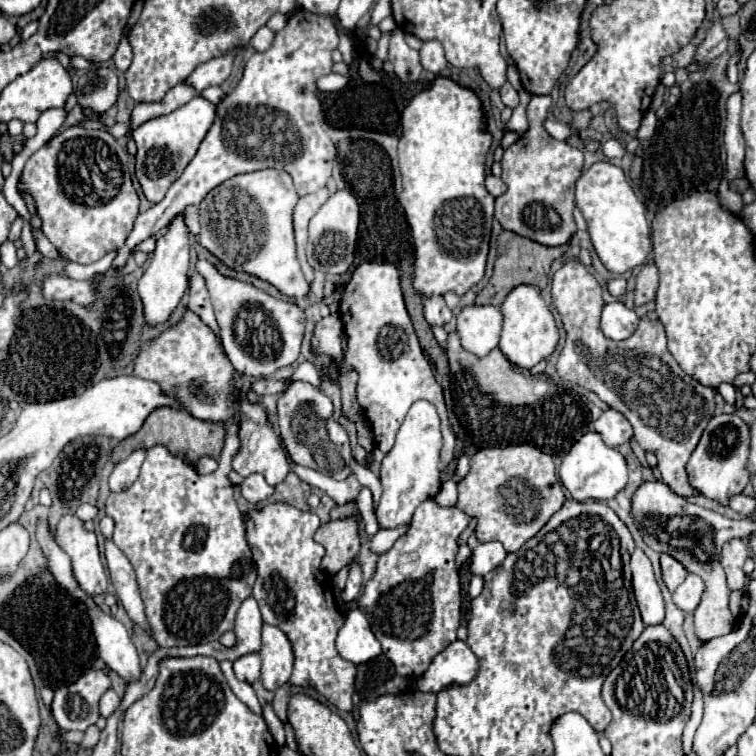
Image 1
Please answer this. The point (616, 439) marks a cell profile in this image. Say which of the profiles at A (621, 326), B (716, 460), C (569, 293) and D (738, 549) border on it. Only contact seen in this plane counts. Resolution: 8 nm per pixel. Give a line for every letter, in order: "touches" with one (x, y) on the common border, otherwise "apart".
A: apart
B: apart
C: touches (624, 418)
D: apart

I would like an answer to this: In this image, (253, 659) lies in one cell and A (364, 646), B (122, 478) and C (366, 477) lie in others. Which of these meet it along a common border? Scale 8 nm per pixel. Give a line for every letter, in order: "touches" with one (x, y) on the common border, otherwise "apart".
A: apart
B: apart
C: apart

